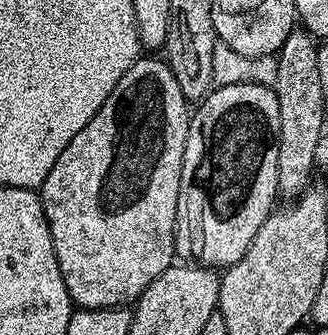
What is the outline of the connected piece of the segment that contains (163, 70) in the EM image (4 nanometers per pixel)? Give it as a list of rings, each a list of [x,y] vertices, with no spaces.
[[[140,56],[139,60],[133,63],[133,67],[129,67],[129,71],[121,75],[121,83],[117,83],[109,99],[101,103],[101,111],[97,111],[97,115],[93,115],[93,119],[89,119],[89,123],[85,123],[85,127],[81,127],[81,131],[73,135],[69,147],[65,147],[61,155],[57,155],[57,163],[53,163],[53,171],[49,171],[41,190],[43,210],[47,216],[47,226],[53,239],[57,263],[61,267],[61,275],[65,279],[65,287],[69,291],[71,300],[80,309],[118,309],[130,306],[138,301],[145,287],[149,287],[149,283],[153,283],[153,279],[157,279],[157,275],[161,275],[161,271],[165,271],[176,260],[175,221],[177,225],[177,218],[181,213],[179,188],[181,187],[181,167],[185,159],[185,139],[191,126],[189,102],[185,99],[181,87],[177,87],[177,79],[170,65],[166,60],[159,58],[158,61],[155,57],[158,56]]]

